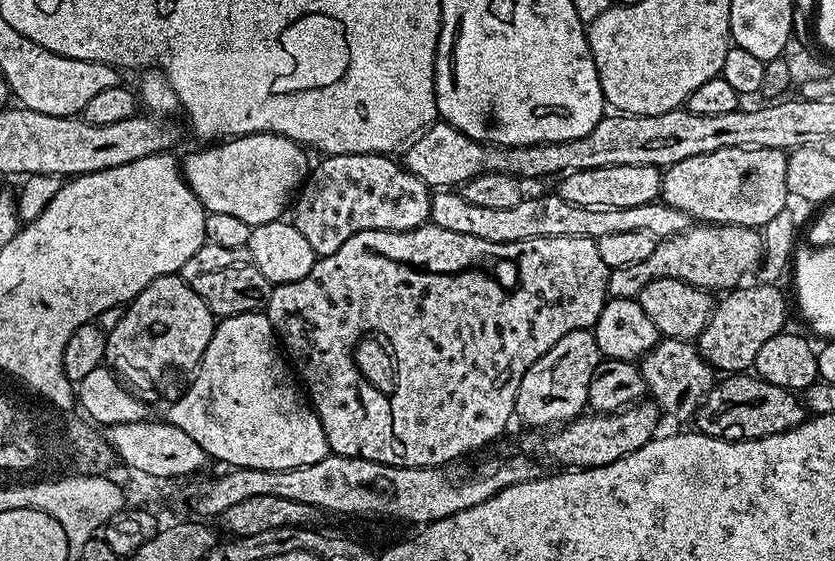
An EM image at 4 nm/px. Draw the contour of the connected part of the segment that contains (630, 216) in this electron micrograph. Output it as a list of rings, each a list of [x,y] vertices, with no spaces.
[[[436,190],[432,192],[430,202],[431,223],[442,226],[442,230],[454,230],[454,234],[470,234],[474,238],[482,238],[486,242],[526,242],[526,238],[590,238],[596,241],[606,234],[620,234],[625,230],[642,230],[651,236],[663,238],[685,232],[690,227],[690,218],[682,210],[674,210],[674,206],[663,202],[653,202],[646,206],[574,206],[574,202],[566,202],[559,194],[552,196],[536,196],[533,200],[521,198],[518,206],[510,206],[503,210],[493,210],[487,206],[474,206],[474,202],[466,202],[466,198],[456,190]]]

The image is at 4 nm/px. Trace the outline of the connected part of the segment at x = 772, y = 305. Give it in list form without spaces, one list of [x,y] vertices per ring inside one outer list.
[[[754,282],[749,288],[737,286],[723,297],[724,301],[717,303],[712,310],[712,317],[708,325],[701,330],[698,337],[698,349],[707,364],[720,374],[744,374],[755,365],[758,358],[758,350],[762,350],[765,342],[770,342],[774,334],[785,331],[788,320],[788,304],[784,296],[779,292],[775,283]]]

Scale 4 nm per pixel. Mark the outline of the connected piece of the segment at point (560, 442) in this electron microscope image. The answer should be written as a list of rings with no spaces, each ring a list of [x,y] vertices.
[[[637,402],[618,412],[581,414],[568,424],[549,431],[540,444],[540,452],[548,460],[568,470],[597,468],[610,462],[618,462],[626,454],[646,446],[657,435],[656,427],[662,421],[662,413],[654,402]]]

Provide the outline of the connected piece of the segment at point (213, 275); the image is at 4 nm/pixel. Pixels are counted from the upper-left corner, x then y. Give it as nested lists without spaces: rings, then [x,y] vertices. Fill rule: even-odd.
[[[205,242],[198,254],[194,254],[194,258],[190,258],[190,262],[180,268],[178,275],[186,282],[186,286],[190,286],[190,290],[194,290],[194,294],[198,294],[198,298],[202,298],[202,302],[206,302],[208,309],[217,318],[267,309],[274,287],[258,270],[247,247],[230,244]]]

